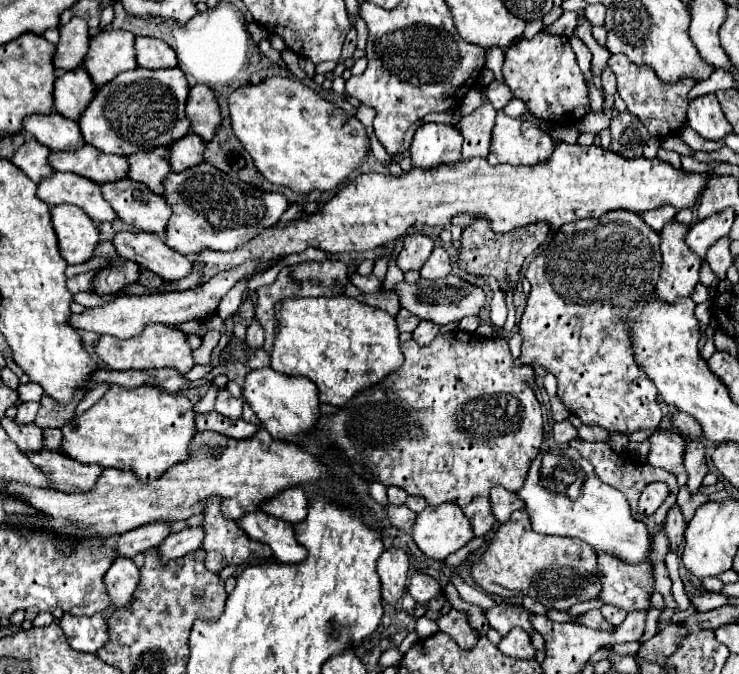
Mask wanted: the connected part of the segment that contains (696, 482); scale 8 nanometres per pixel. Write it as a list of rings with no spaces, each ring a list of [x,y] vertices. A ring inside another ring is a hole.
[[[688,440],[684,454],[684,468],[688,472],[688,490],[698,492],[702,478],[708,474],[706,466],[706,448],[700,440]]]

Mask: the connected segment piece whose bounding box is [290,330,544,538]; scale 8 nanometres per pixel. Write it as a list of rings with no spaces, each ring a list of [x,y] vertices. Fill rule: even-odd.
[[[452,330],[448,334],[440,334],[428,346],[418,346],[412,340],[402,342],[402,354],[404,354],[404,364],[402,364],[400,372],[392,372],[392,376],[386,376],[380,384],[374,384],[372,388],[366,388],[366,390],[358,392],[348,404],[340,406],[336,414],[320,416],[318,422],[316,422],[316,428],[312,430],[312,434],[300,436],[300,438],[290,440],[290,442],[296,442],[296,446],[300,446],[302,450],[306,450],[308,454],[314,454],[314,456],[322,456],[326,450],[332,450],[332,448],[336,450],[336,446],[338,446],[342,456],[350,462],[352,470],[358,476],[362,476],[366,482],[380,482],[384,486],[398,486],[398,488],[406,490],[410,496],[422,496],[430,506],[438,506],[438,504],[444,504],[444,502],[458,504],[462,508],[462,512],[468,516],[468,520],[470,520],[470,524],[474,528],[474,538],[486,536],[496,524],[496,520],[494,520],[494,516],[490,512],[490,504],[488,504],[490,488],[492,486],[504,486],[506,490],[516,492],[524,484],[524,474],[528,472],[530,462],[540,453],[540,446],[544,440],[540,404],[538,404],[532,388],[528,386],[528,382],[534,380],[534,370],[510,356],[510,348],[508,348],[508,342],[504,338],[492,340],[492,338],[484,338],[484,336],[478,336],[478,334],[468,334],[468,332],[462,332],[462,330]]]

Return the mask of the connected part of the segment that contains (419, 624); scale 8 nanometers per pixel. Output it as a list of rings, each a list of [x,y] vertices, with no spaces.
[[[422,616],[420,620],[416,620],[416,634],[418,634],[420,638],[428,638],[428,636],[432,636],[432,634],[436,634],[436,632],[438,632],[438,626],[434,624],[432,618]]]

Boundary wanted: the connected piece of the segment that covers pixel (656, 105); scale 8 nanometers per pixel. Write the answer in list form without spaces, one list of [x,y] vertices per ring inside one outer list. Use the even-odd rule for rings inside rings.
[[[614,54],[608,60],[612,72],[616,74],[618,80],[618,94],[620,98],[626,102],[628,112],[634,114],[644,126],[646,130],[656,136],[656,138],[666,138],[672,136],[676,132],[680,132],[682,124],[686,122],[686,110],[688,110],[688,92],[692,90],[692,86],[696,84],[696,80],[692,78],[684,78],[676,84],[664,84],[662,80],[658,80],[656,72],[652,72],[652,68],[644,68],[640,64],[634,64],[632,60],[628,60],[628,56],[624,54]],[[682,104],[684,104],[684,118],[682,118]]]

